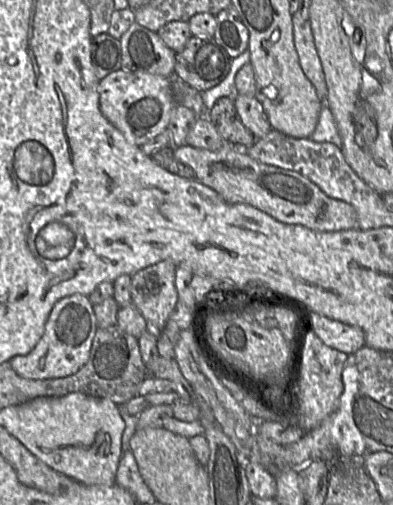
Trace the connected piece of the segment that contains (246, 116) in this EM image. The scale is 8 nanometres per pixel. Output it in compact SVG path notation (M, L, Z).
M234 94L233 102L242 124L256 139L263 138L272 130L262 105L255 97Z

